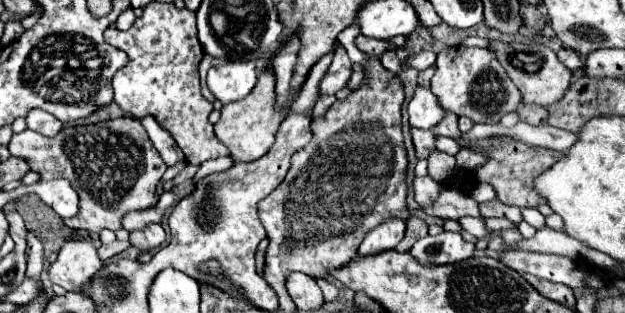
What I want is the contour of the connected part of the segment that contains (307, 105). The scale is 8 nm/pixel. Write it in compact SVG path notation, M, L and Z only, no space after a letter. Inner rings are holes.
M340 42L334 44L334 48L332 48L332 52L330 52L328 56L320 58L320 60L312 66L312 70L310 70L310 74L308 74L308 78L306 78L302 90L298 92L296 100L294 100L292 106L290 106L290 112L312 116L314 102L316 102L316 92L318 92L318 88L320 88L320 80L322 80L322 76L324 76L324 74L328 72L328 68L330 68L330 62L332 62L332 56L334 56L336 46L340 46Z

